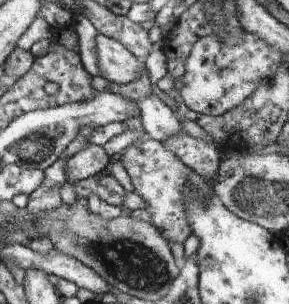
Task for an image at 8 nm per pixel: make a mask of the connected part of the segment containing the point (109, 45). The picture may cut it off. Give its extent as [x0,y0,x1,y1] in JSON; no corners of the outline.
[96,34,147,84]

